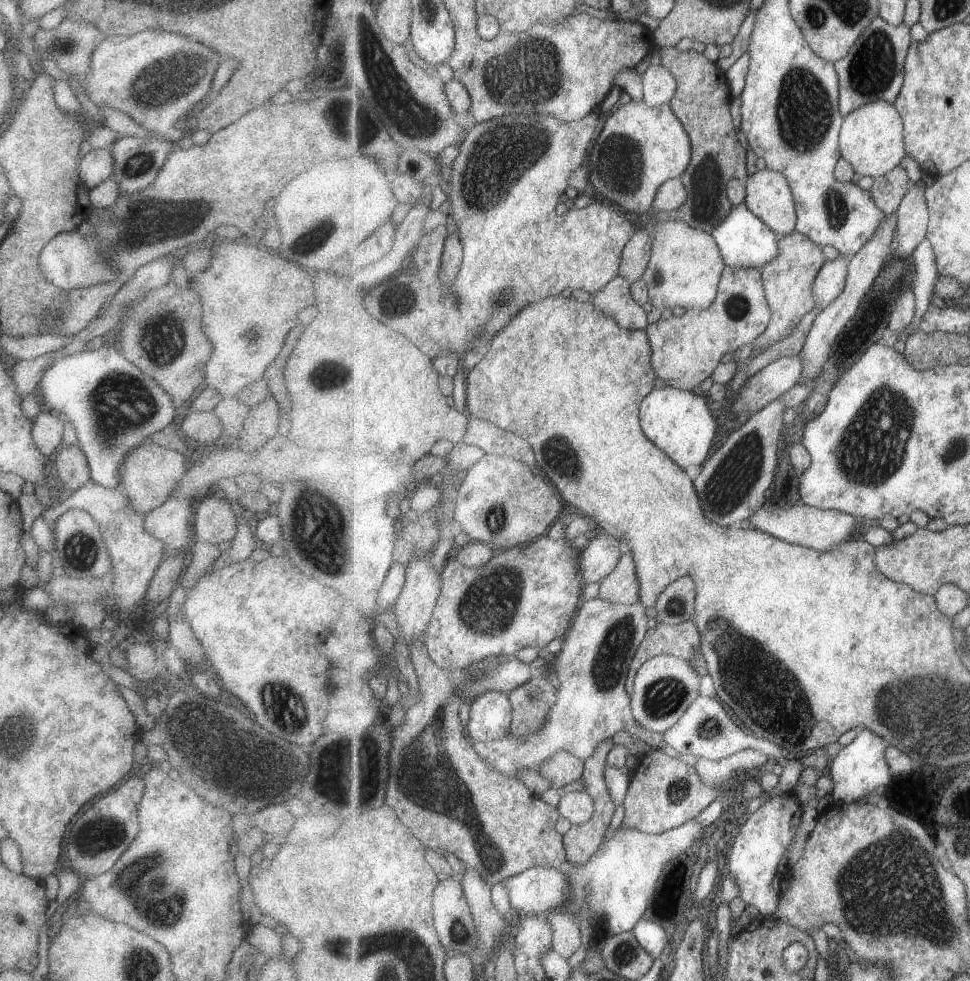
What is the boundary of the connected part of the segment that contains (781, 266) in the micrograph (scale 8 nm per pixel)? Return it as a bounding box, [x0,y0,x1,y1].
[752,230,828,353]

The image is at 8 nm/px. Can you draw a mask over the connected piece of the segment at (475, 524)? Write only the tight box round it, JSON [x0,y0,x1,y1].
[455,455,563,550]

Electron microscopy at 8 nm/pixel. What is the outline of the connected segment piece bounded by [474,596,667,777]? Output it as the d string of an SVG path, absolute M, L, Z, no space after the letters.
M598 596L580 605L567 640L557 660L551 660L548 669L560 681L557 690L557 704L549 712L549 720L541 732L529 738L513 736L512 731L499 740L474 743L475 750L493 768L505 776L515 776L521 768L531 769L531 773L542 776L539 768L551 760L557 752L567 750L573 756L587 760L591 758L601 742L613 738L619 732L629 732L651 748L667 746L664 734L649 732L635 720L632 709L632 693L628 691L628 674L633 659L640 650L641 642L648 635L653 621L645 615L643 604L613 604Z

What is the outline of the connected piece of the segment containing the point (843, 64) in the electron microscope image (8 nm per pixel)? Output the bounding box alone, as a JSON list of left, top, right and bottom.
[837,16,912,117]

